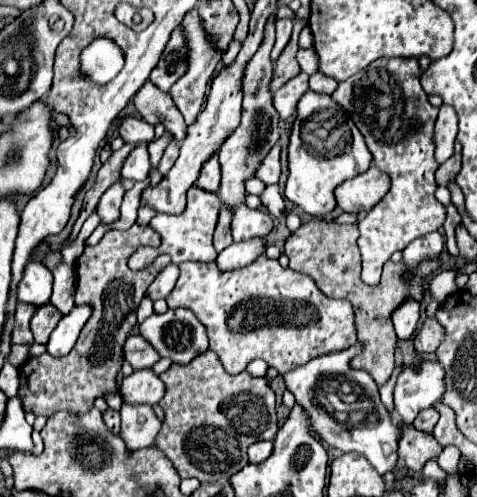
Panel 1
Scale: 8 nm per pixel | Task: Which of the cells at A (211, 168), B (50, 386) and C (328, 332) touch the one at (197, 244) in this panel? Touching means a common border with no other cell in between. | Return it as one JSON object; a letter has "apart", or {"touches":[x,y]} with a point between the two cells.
{"A":{"touches":[204,189]},"B":{"touches":[158,233]},"C":{"touches":[196,261]}}

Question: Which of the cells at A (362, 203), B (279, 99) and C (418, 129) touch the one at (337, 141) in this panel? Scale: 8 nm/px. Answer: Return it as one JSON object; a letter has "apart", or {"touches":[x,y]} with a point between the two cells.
{"A":{"touches":[348,179]},"B":{"touches":[299,99]},"C":{"touches":[354,125]}}

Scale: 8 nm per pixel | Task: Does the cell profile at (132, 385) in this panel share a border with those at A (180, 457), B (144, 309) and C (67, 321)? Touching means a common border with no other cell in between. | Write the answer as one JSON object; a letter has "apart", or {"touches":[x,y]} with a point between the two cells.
{"A":{"touches":[164,387]},"B":"apart","C":"apart"}

